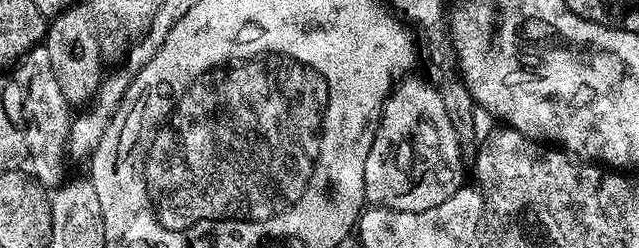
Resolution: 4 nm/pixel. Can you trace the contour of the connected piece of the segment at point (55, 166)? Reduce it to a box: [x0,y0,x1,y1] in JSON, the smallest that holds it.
[23,59,70,189]

